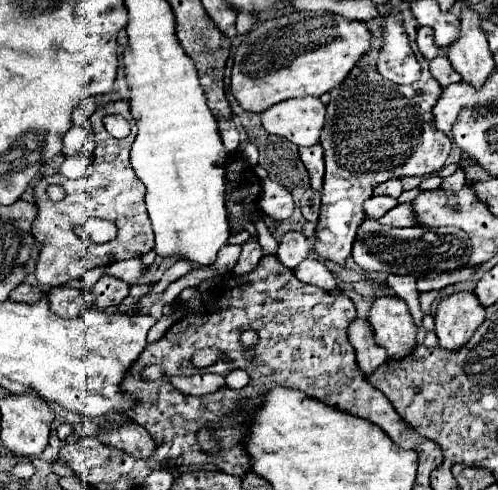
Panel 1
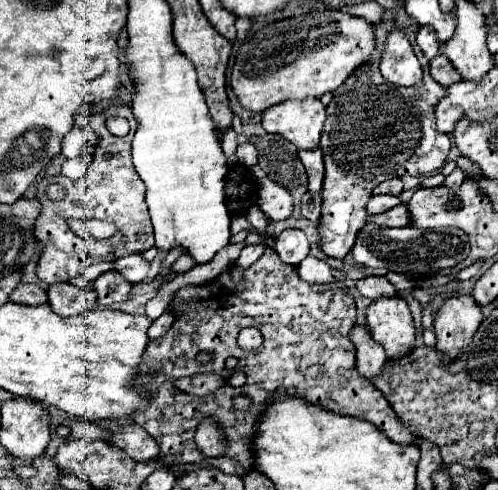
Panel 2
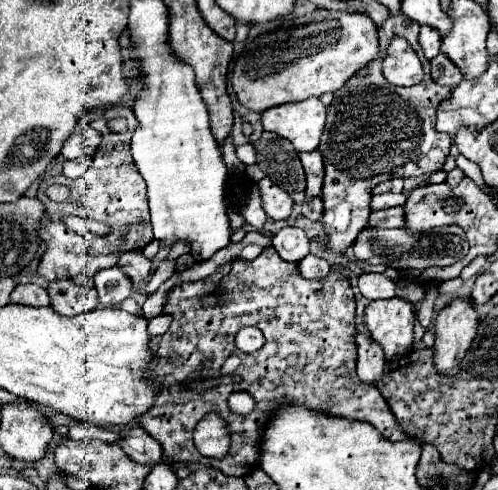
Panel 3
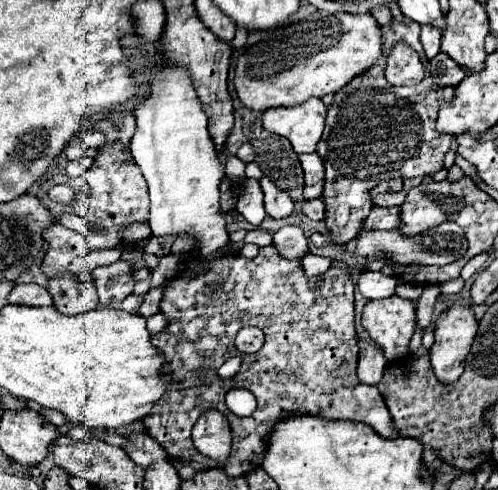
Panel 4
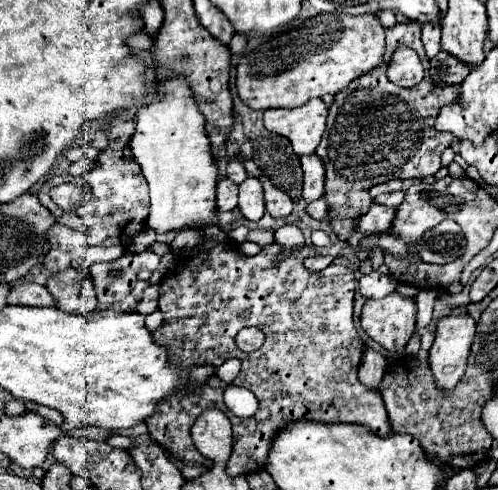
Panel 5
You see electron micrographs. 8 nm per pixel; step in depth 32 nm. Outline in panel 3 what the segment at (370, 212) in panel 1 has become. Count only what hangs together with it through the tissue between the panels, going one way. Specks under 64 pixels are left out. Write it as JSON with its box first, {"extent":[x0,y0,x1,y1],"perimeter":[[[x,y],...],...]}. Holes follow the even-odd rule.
{"extent":[370,194,406,212],"perimeter":[[[378,194],[378,196],[372,196],[370,200],[370,210],[376,212],[376,210],[386,210],[386,208],[394,208],[394,206],[402,206],[406,202],[406,196],[404,194]]]}

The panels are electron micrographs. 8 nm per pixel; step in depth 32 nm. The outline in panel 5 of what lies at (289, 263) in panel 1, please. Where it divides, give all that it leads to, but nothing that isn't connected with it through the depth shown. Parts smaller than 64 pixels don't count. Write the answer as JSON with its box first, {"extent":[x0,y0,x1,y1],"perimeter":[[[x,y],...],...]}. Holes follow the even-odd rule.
{"extent":[274,226,306,254],"perimeter":[[[282,226],[274,232],[274,242],[284,248],[284,254],[294,254],[296,250],[306,246],[304,234],[298,226]]]}

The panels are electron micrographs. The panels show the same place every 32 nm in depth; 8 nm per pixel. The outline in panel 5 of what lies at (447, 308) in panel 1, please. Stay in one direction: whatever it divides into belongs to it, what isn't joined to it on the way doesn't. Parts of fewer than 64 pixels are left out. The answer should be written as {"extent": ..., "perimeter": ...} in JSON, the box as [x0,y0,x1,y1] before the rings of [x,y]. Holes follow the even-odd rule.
{"extent":[430,308,476,392],"perimeter":[[[454,308],[448,316],[438,320],[436,340],[430,348],[430,368],[432,368],[432,374],[438,382],[438,386],[444,392],[452,392],[454,384],[460,382],[460,376],[464,374],[464,368],[466,368],[466,358],[470,354],[470,346],[474,342],[474,334],[476,334],[476,322],[468,314],[466,308]]]}

